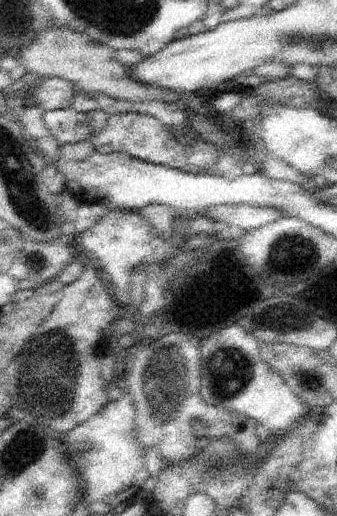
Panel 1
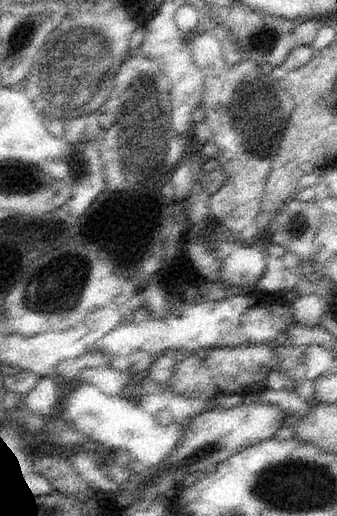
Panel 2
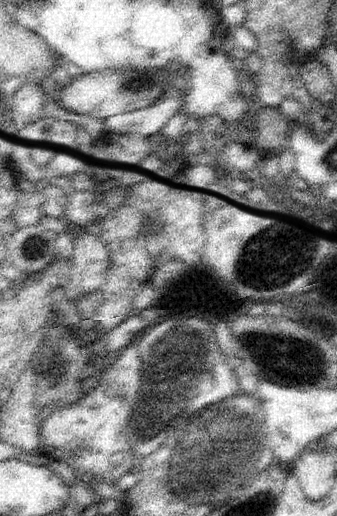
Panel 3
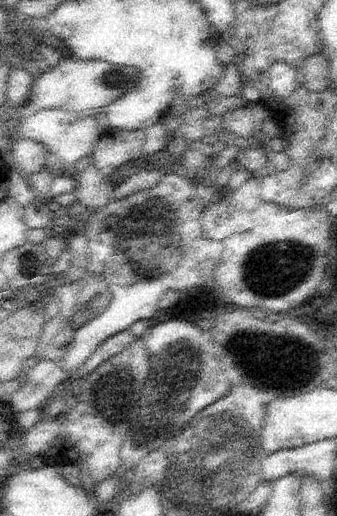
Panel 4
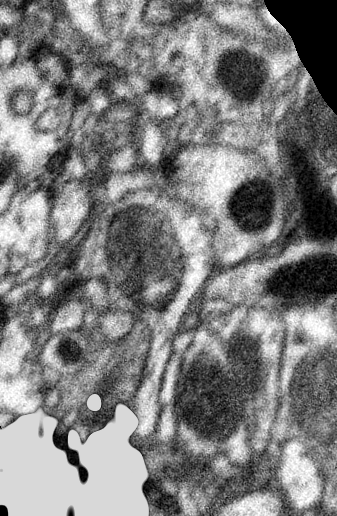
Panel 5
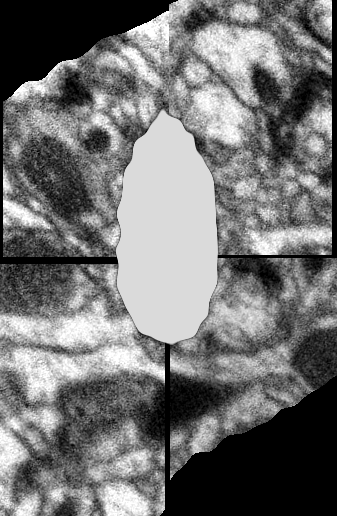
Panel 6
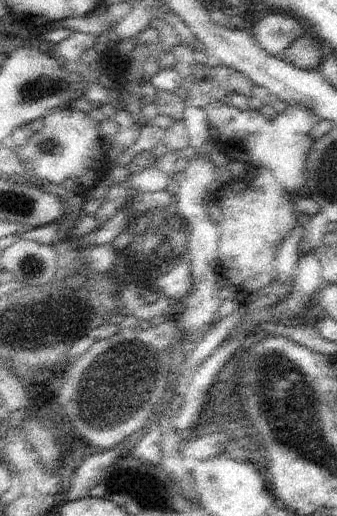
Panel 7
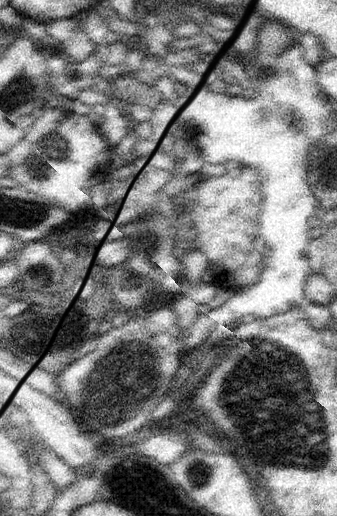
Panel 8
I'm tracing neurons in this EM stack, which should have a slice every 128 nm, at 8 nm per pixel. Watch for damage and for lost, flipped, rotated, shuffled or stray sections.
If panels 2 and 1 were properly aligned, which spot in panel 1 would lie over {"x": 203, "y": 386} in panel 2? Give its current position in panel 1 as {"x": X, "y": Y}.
{"x": 168, "y": 125}

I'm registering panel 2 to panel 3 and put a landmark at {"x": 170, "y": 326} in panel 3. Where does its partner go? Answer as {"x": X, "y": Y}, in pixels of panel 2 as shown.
{"x": 154, "y": 180}

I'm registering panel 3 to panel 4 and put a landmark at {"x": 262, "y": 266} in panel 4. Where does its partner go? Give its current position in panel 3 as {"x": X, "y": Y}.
{"x": 253, "y": 259}

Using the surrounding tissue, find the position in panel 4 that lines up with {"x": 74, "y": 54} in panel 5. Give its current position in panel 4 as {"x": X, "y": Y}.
{"x": 222, "y": 43}

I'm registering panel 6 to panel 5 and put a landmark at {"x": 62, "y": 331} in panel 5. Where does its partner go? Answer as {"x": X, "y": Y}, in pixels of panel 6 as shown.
{"x": 121, "y": 137}

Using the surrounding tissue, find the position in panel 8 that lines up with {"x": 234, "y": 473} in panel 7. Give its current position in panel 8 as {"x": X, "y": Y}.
{"x": 235, "y": 475}

